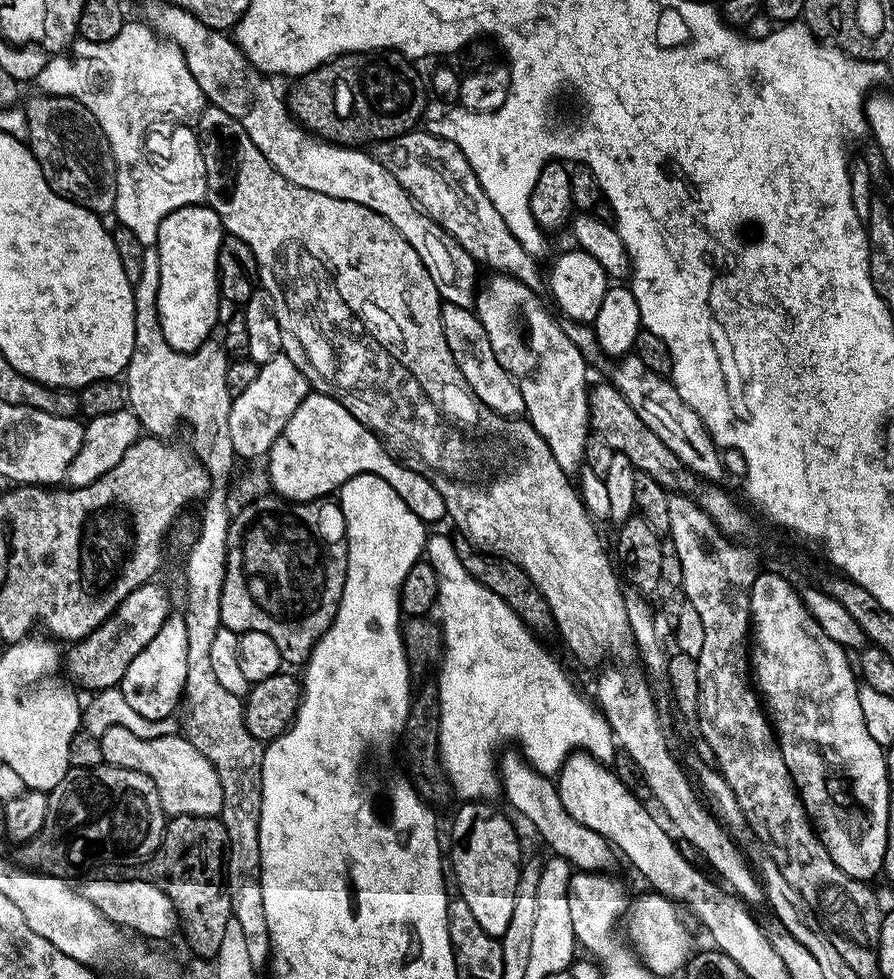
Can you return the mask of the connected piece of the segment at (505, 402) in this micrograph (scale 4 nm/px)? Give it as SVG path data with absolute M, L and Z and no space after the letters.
M444 304L440 310L440 317L442 330L446 334L446 346L450 346L450 354L454 354L454 362L458 370L462 370L462 378L468 384L468 389L499 416L523 417L522 390L518 390L514 378L506 374L506 370L502 370L502 362L494 358L494 346L490 346L490 338L475 311L471 307Z

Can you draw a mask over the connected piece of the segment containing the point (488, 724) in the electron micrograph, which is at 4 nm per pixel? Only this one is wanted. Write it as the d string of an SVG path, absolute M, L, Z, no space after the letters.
M429 535L427 537L426 562L430 566L434 566L434 574L438 578L438 594L436 595L438 612L440 608L438 623L441 630L444 631L444 654L438 665L438 671L440 671L440 680L438 679L438 687L440 689L440 767L443 768L453 793L464 802L495 801L495 796L499 797L502 792L500 773L498 771L498 751L496 752L496 747L499 744L506 743L507 740L513 740L514 743L521 744L521 746L516 746L519 746L518 751L528 761L528 765L535 772L541 772L542 775L549 778L555 777L559 773L564 761L577 750L581 753L587 753L592 759L599 760L605 766L611 765L615 758L618 745L616 743L616 737L613 736L610 726L604 720L603 715L600 715L597 709L591 704L591 701L589 700L588 702L587 698L576 689L576 684L568 677L567 670L562 668L552 658L551 654L536 641L539 639L534 635L532 629L527 628L521 622L518 614L514 610L510 610L510 606L506 606L506 602L502 602L502 598L498 598L498 594L486 590L486 586L482 586L482 582L475 580L466 571L466 566L462 566L462 558L458 558L458 554L454 550L454 542L452 541L451 535Z

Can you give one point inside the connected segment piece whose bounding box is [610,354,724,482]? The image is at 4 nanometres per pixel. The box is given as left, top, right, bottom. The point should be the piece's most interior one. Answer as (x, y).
(655, 398)

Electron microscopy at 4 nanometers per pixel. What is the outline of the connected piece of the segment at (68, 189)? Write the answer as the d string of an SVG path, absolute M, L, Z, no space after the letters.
M36 94L36 97L29 102L28 105L23 105L23 114L25 116L25 122L28 124L28 134L26 143L29 148L32 149L34 158L42 166L42 174L46 178L46 182L52 187L53 192L58 193L60 196L66 197L68 200L73 200L75 204L81 204L83 208L88 208L91 212L97 214L105 214L104 212L111 213L116 206L116 163L111 156L110 143L107 142L106 134L103 133L102 127L98 124L98 118L91 111L85 101L78 100L73 96L53 96L45 94Z

